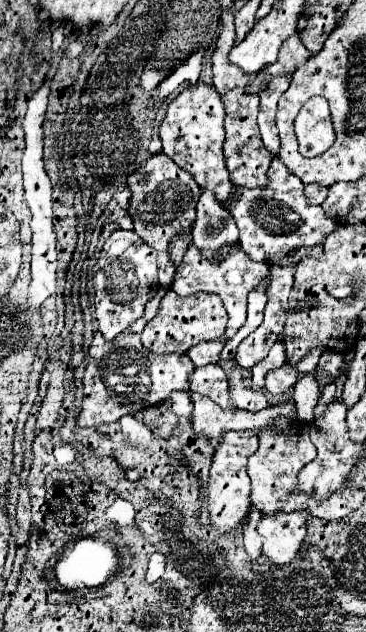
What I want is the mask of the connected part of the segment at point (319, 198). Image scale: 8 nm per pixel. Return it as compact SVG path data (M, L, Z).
M318 183L306 185L306 197L312 205L320 205L326 199L326 193L328 193L328 187L324 185L318 185Z

